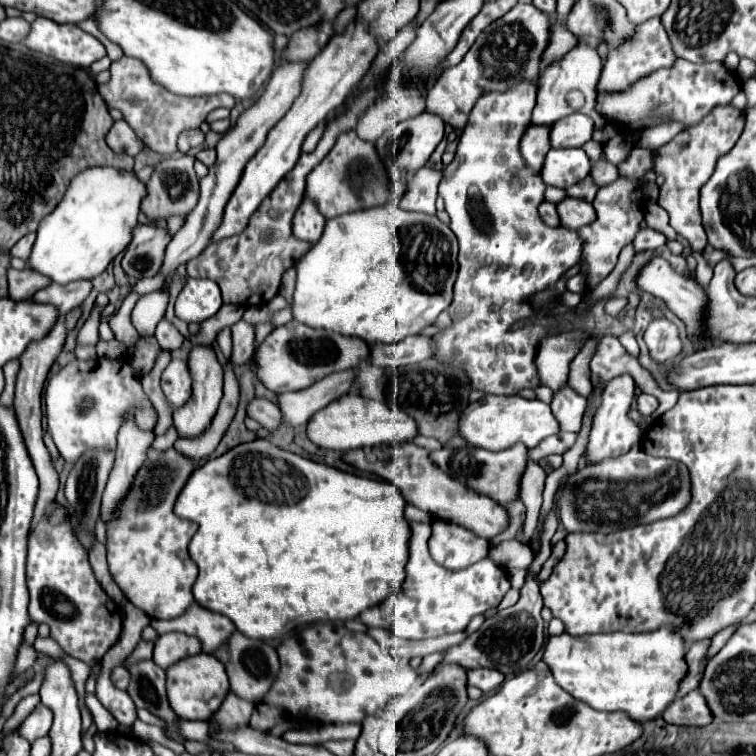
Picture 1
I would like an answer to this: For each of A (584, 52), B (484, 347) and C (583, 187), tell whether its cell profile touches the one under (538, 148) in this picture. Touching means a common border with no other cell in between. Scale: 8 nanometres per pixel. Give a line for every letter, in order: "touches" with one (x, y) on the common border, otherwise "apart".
A: touches (541, 124)
B: touches (522, 155)
C: apart

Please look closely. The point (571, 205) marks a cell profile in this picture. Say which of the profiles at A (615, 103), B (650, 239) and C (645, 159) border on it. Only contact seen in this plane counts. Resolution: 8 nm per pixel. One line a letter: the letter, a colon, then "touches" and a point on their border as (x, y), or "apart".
A: apart
B: apart
C: touches (593, 220)

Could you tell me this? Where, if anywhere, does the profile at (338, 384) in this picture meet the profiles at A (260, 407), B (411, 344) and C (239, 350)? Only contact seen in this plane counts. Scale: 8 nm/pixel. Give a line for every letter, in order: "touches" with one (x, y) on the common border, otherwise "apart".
A: touches (281, 412)
B: apart
C: apart

